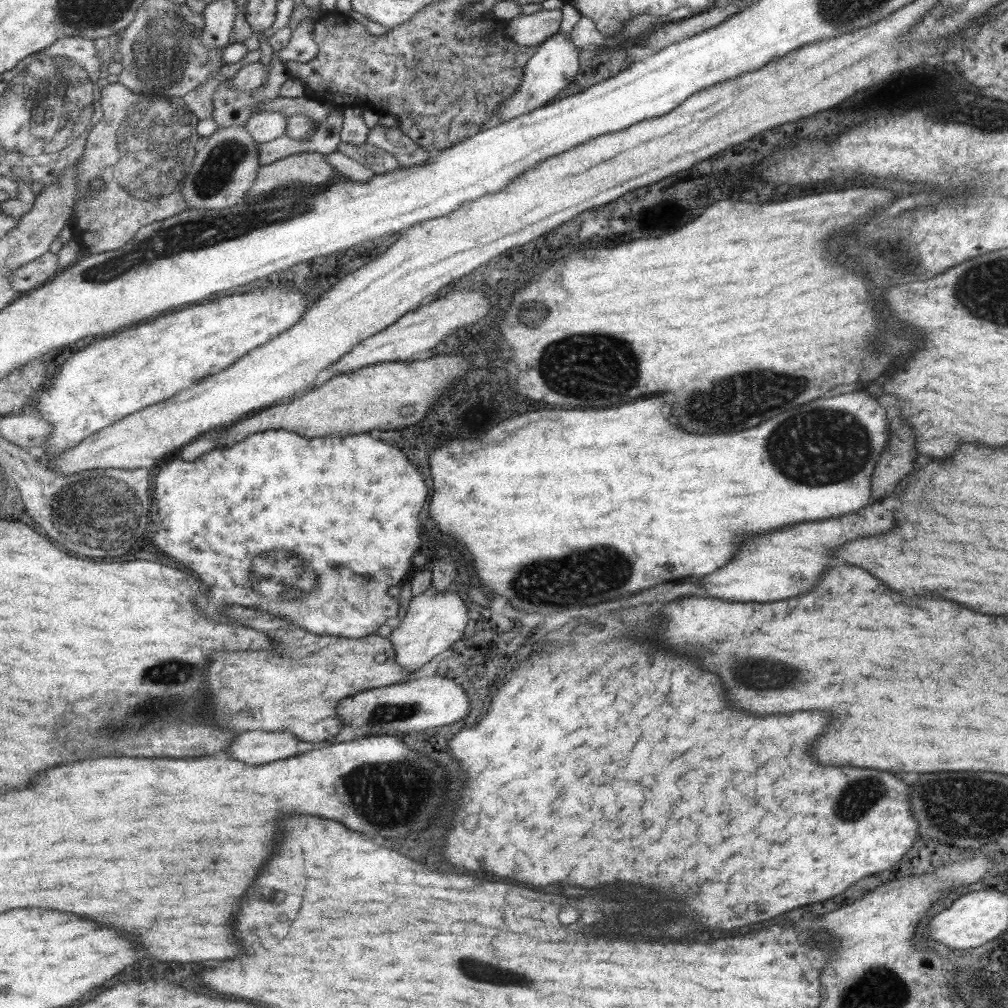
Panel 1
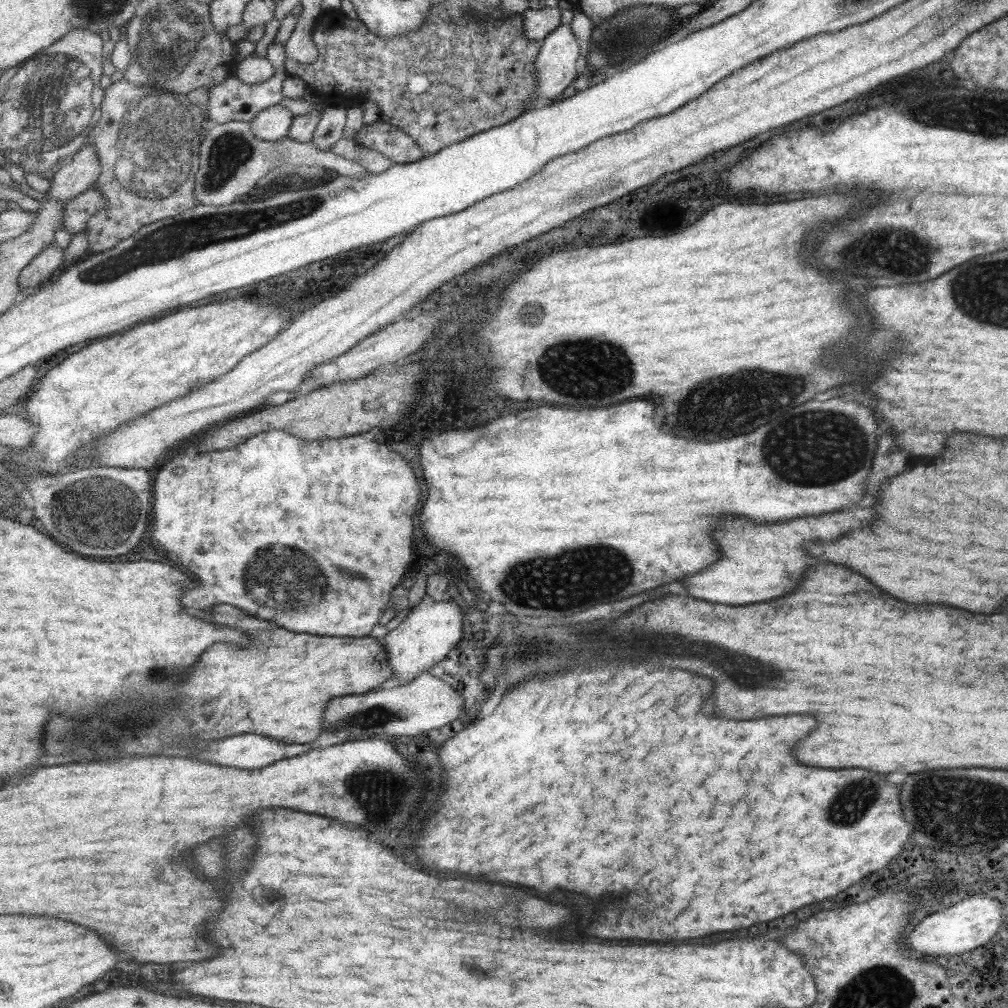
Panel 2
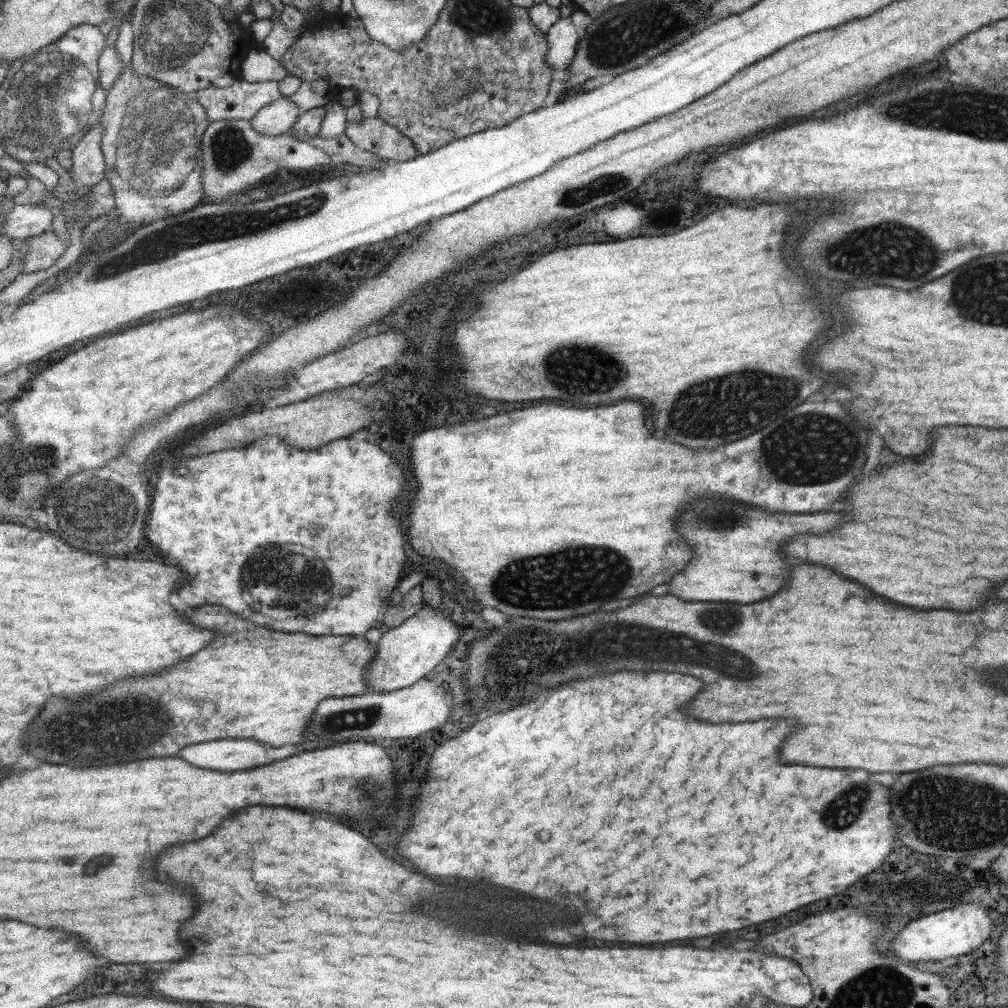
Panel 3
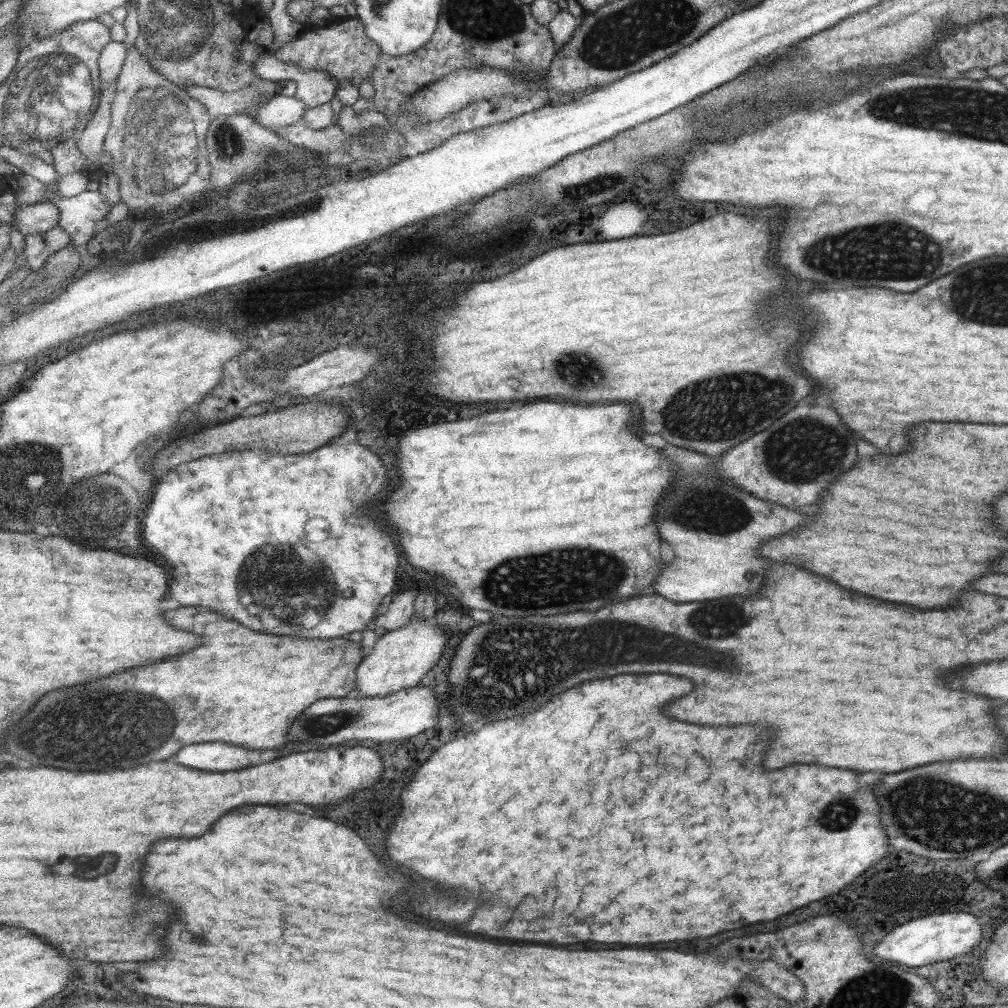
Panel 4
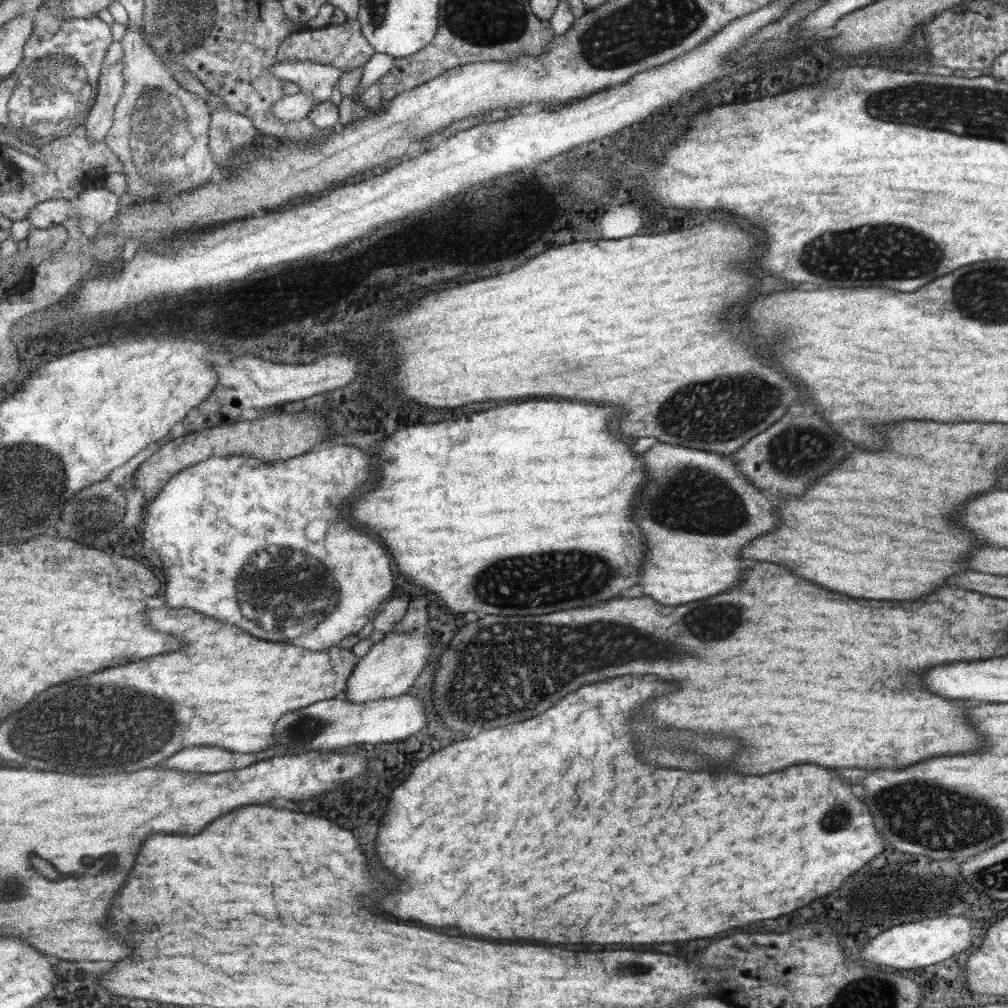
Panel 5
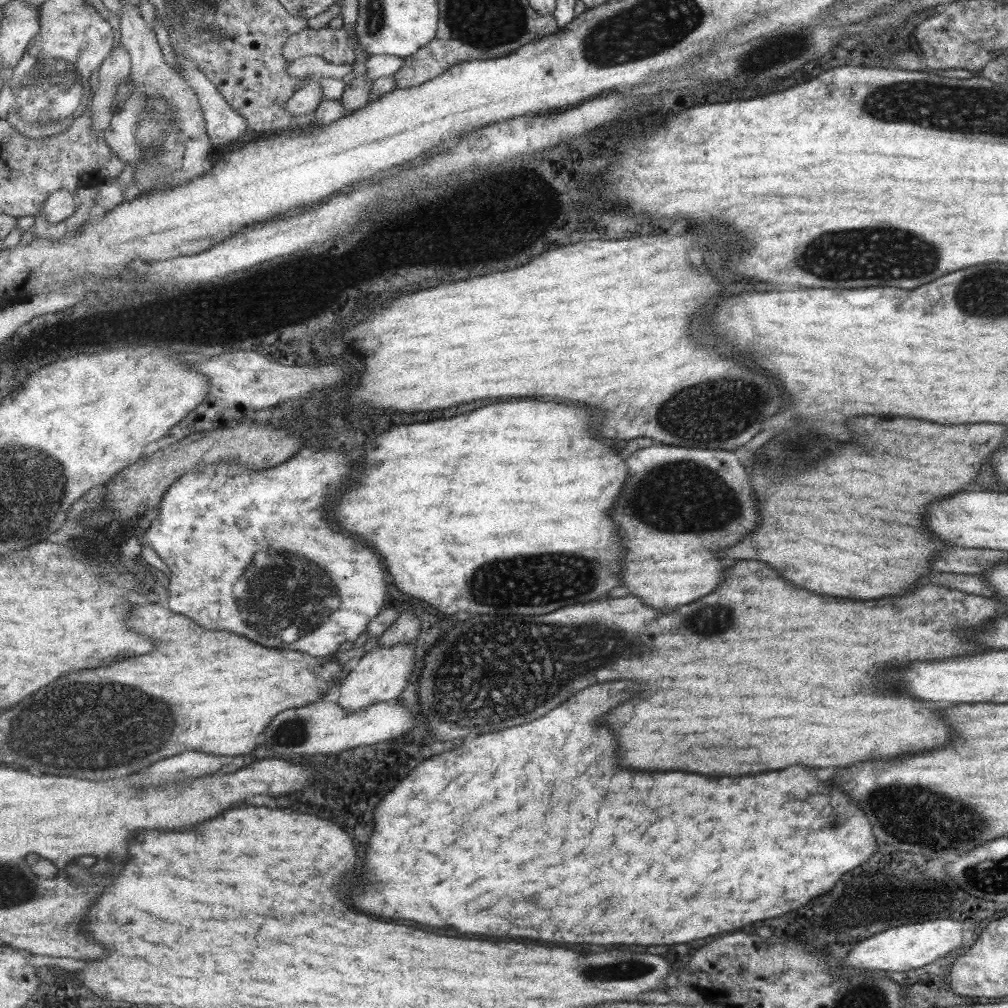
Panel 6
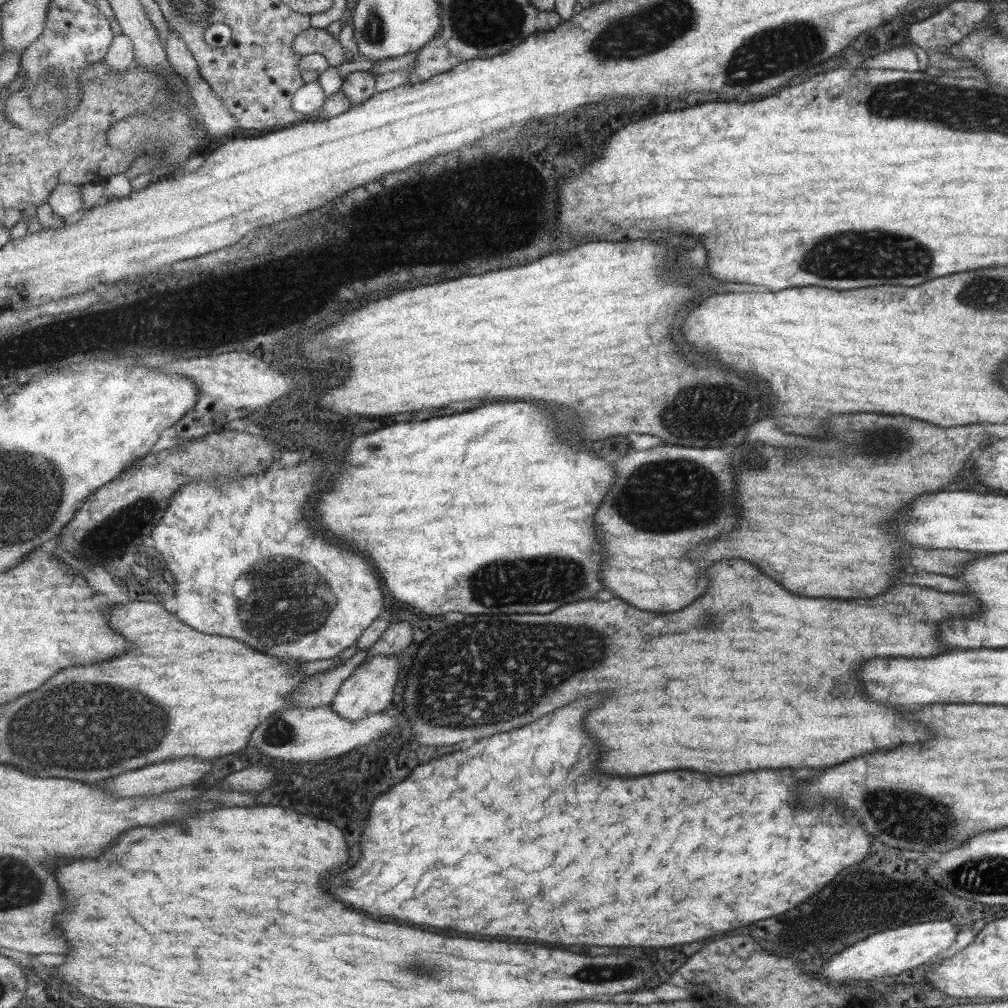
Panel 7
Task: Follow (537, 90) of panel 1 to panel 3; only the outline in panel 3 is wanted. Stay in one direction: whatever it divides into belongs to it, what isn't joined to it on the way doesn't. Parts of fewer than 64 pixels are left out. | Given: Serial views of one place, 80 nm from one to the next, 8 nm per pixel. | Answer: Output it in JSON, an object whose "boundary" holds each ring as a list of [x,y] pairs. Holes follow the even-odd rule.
{"boundary":[[[559,18],[557,22],[545,34],[547,42],[547,56],[545,61],[551,70],[551,86],[553,90],[561,88],[569,79],[568,64],[575,54],[575,46],[583,37],[584,32],[580,32],[571,19]]]}

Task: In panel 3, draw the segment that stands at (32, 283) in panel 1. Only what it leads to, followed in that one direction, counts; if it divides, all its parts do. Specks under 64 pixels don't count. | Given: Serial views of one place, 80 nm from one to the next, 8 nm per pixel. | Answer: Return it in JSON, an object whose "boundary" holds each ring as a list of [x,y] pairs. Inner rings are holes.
{"boundary":[[[47,231],[32,237],[28,242],[29,252],[24,260],[23,272],[34,273],[49,270],[68,249],[55,232]]]}

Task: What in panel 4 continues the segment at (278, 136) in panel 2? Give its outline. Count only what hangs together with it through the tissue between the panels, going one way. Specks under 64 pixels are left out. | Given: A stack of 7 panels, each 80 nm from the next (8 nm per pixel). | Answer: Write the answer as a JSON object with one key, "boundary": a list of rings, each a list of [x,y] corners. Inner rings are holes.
{"boundary":[[[277,95],[267,106],[260,109],[257,122],[271,130],[303,122],[307,103],[297,96]]]}

